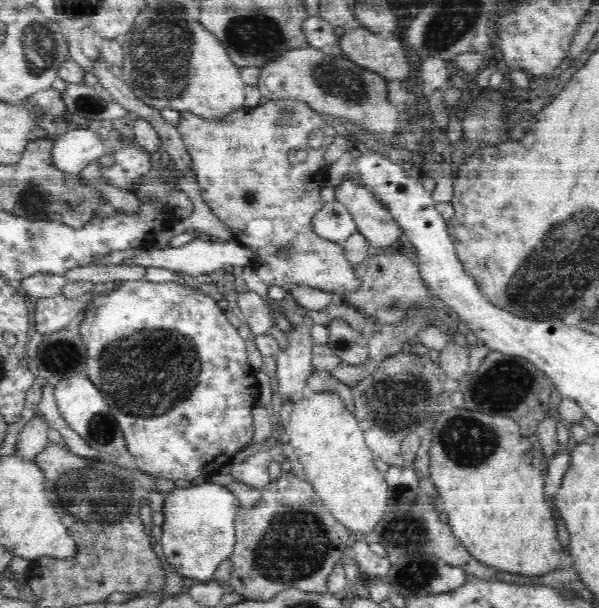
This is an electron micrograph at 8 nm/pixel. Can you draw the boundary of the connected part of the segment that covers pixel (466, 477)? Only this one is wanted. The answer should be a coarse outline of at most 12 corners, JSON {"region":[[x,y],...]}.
{"region":[[512,418],[433,423],[430,478],[485,566],[555,570],[545,471]]}

